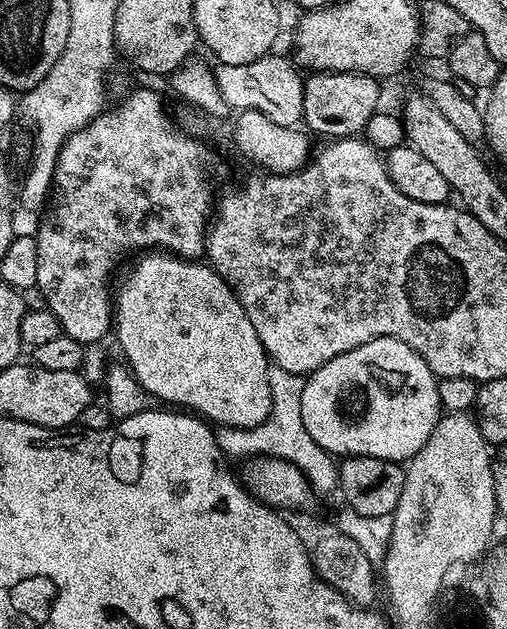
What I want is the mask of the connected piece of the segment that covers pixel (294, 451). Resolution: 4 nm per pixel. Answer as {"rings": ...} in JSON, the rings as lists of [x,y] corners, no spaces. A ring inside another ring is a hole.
{"rings":[[[277,366],[270,369],[270,397],[272,410],[270,416],[260,426],[255,428],[223,428],[217,429],[218,447],[227,457],[246,456],[271,456],[292,462],[306,476],[315,493],[330,492],[339,487],[339,465],[335,457],[324,451],[304,430],[304,418],[300,414],[300,398],[304,394],[305,379],[288,370]]]}

